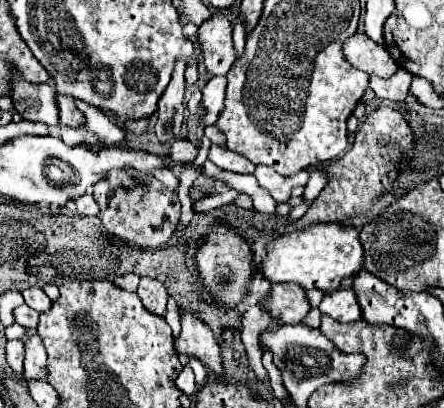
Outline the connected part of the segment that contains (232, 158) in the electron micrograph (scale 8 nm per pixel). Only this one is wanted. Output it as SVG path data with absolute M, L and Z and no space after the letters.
M211 145L209 161L213 161L221 169L233 171L233 173L253 173L255 171L255 165L247 157L235 153L235 151L229 151L227 147L219 147L219 145Z

